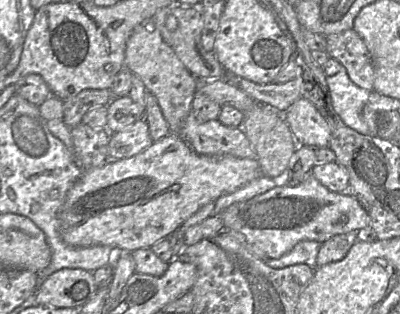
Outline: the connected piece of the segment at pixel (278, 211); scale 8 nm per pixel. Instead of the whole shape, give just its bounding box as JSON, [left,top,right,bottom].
[221,173,369,259]

